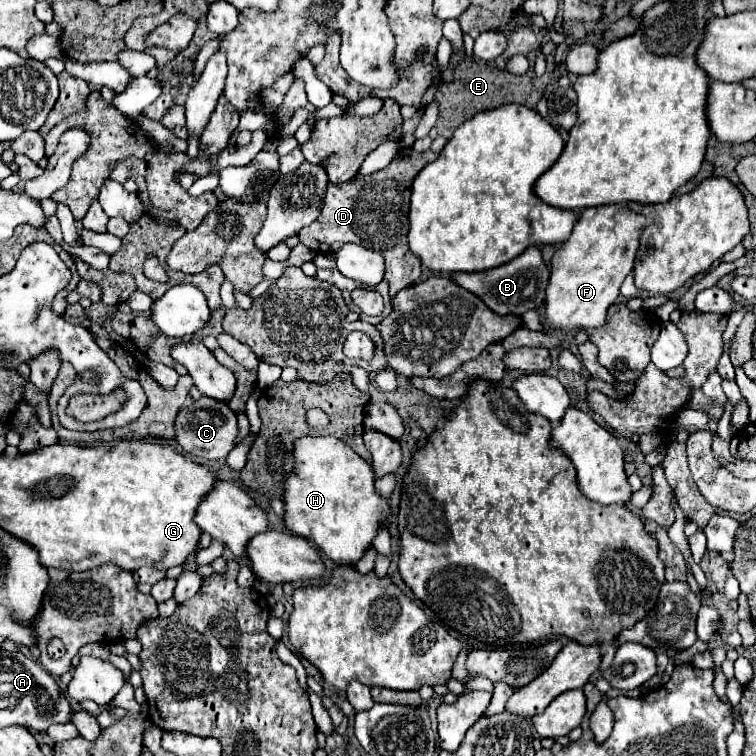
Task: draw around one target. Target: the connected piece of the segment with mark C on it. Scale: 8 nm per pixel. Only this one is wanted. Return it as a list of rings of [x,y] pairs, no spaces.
[[[201,396],[197,402],[191,406],[183,408],[177,414],[175,422],[175,440],[193,456],[207,458],[207,460],[219,460],[227,458],[227,454],[235,446],[235,438],[239,436],[239,426],[237,426],[237,414],[229,408],[227,402]]]

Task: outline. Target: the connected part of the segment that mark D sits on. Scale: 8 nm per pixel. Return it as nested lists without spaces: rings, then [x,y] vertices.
[[[409,148],[397,154],[387,168],[373,172],[367,178],[353,178],[341,186],[329,184],[319,218],[299,232],[301,244],[323,254],[337,252],[343,242],[357,242],[365,248],[381,252],[385,258],[385,280],[389,282],[389,294],[395,298],[399,290],[413,286],[421,276],[421,260],[409,250],[407,244],[409,198],[415,176],[429,162],[437,160],[437,156],[439,154],[433,154],[433,150],[415,152]]]

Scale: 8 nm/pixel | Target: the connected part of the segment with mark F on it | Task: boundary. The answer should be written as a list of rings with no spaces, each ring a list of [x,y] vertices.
[[[625,204],[593,206],[581,212],[569,242],[559,246],[551,260],[551,276],[545,290],[545,324],[551,330],[569,334],[607,324],[607,310],[619,298],[619,288],[633,270],[639,232],[647,224],[647,218],[629,212]]]

